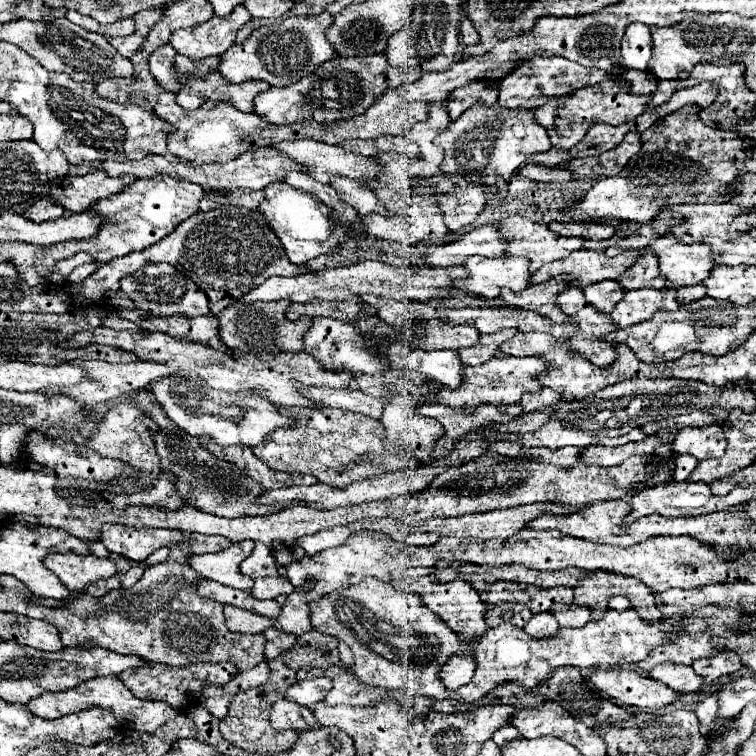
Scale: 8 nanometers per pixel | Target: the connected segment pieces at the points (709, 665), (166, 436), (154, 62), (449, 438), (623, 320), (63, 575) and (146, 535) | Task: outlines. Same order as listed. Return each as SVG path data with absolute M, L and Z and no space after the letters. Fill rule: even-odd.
M720 652L720 654L710 656L710 658L694 660L694 662L692 662L692 668L694 668L700 676L704 676L706 684L712 684L716 678L740 670L740 668L742 668L742 662L738 660L738 656L736 656L734 652Z
M148 402L148 404L142 404L140 410L144 414L148 414L156 426L158 426L158 432L150 432L154 436L154 442L156 442L156 452L158 452L158 458L160 458L160 470L162 472L170 472L176 476L176 488L178 488L178 494L182 496L182 500L188 504L188 506L194 506L196 510L202 510L202 512L210 512L210 514L218 514L218 516L228 516L228 518L238 518L238 516L262 516L262 514L272 514L272 512L278 512L278 510L284 510L284 508L290 508L290 506L298 506L300 502L296 504L268 504L268 506L262 506L258 504L258 498L264 494L264 488L262 484L258 484L254 478L242 474L234 464L226 462L226 460L220 460L216 458L212 452L208 452L198 438L192 438L192 436L186 436L168 416L166 416L166 410L162 408L160 402Z
M166 44L158 50L154 50L154 54L150 56L148 64L150 64L150 70L154 74L154 78L166 88L166 90L172 90L172 92L178 92L178 80L176 80L176 74L172 70L172 64L174 64L174 56L176 56L176 50Z
M442 404L421 405L416 408L416 413L423 416L435 418L443 424L446 433L437 442L434 448L434 455L437 458L444 456L452 450L456 440L462 439L462 436L480 424L486 424L488 416L494 420L498 414L496 408L450 408ZM484 414L484 416L482 416Z
M640 288L626 292L624 298L616 304L610 318L620 326L632 326L642 320L648 320L650 314L656 310L674 310L680 302L666 290L652 290L652 288Z
M50 552L44 558L44 566L50 568L70 592L82 592L90 582L110 578L118 572L108 558L96 558L94 554L80 556L74 552Z
M102 524L100 542L116 554L132 558L136 562L146 560L156 548L170 546L172 542L184 542L178 530L166 528L128 528L124 524Z

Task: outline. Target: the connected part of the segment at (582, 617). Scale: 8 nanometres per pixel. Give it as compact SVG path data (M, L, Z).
M560 604L554 610L554 616L560 626L566 628L580 628L590 620L592 610L588 606L574 606L574 604Z

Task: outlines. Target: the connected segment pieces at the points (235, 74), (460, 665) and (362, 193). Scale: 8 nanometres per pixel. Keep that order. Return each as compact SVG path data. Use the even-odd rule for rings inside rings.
M328 12L316 16L290 16L282 22L256 28L250 38L242 44L234 44L226 54L222 54L218 72L228 82L244 80L264 80L270 86L288 86L308 74L312 74L320 64L330 60L336 52L324 36L324 30L332 24Z
M466 652L462 658L450 658L448 664L442 666L440 678L442 678L442 682L448 690L456 690L456 688L470 682L470 678L474 674L474 668L476 668L476 664L470 658L470 654Z
M334 176L330 180L330 186L336 190L340 200L344 200L348 206L352 206L360 214L368 214L368 212L378 212L384 216L388 214L386 208L382 208L380 200L370 190L366 190L364 186L360 186L358 182L354 182L350 178Z

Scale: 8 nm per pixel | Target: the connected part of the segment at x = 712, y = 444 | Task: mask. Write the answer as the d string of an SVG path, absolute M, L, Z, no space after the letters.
M702 426L702 428L682 428L672 442L674 452L690 452L704 458L718 458L726 450L726 438L720 426Z

